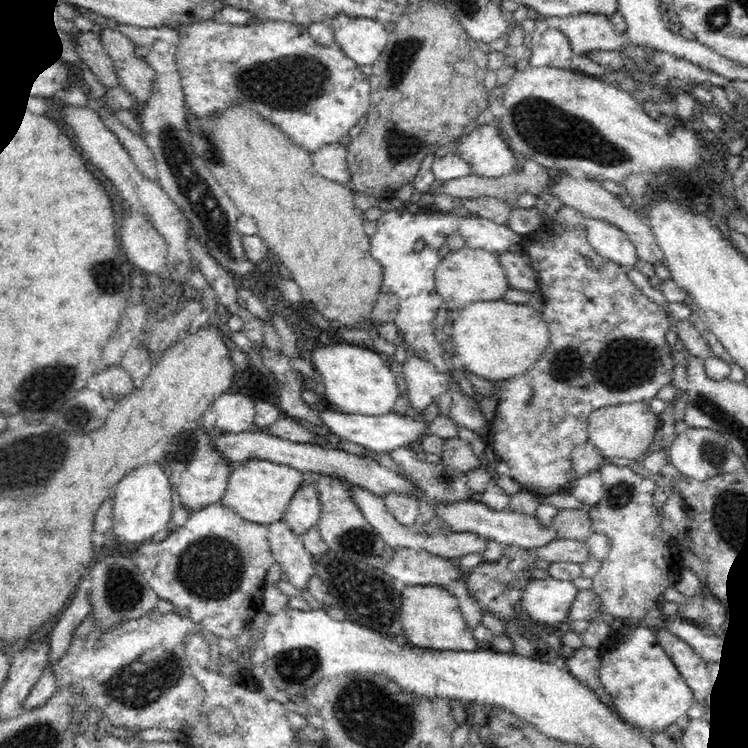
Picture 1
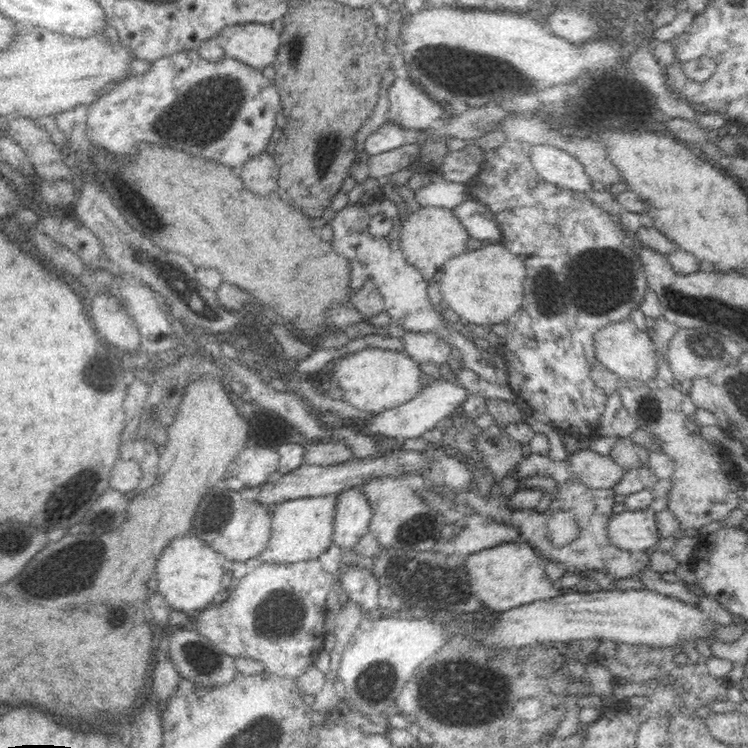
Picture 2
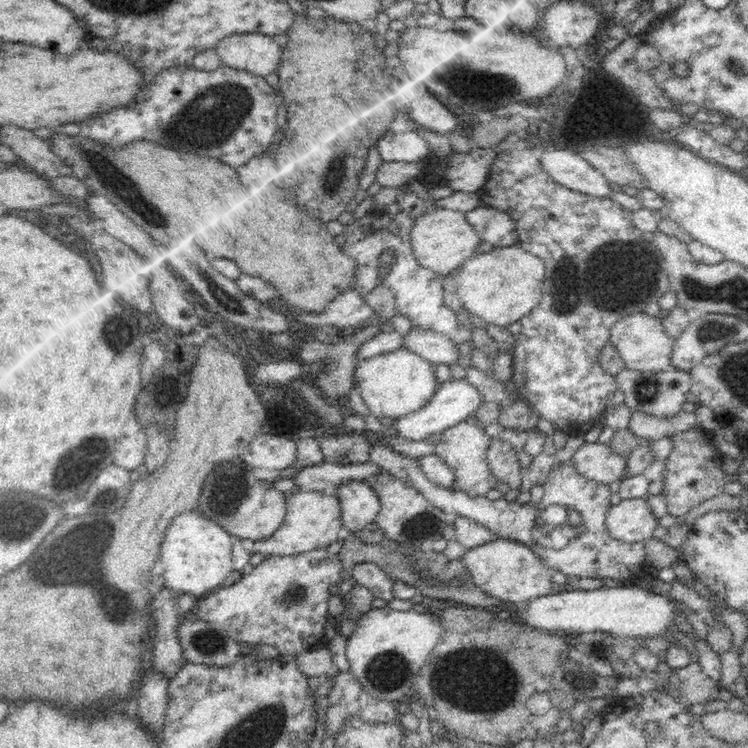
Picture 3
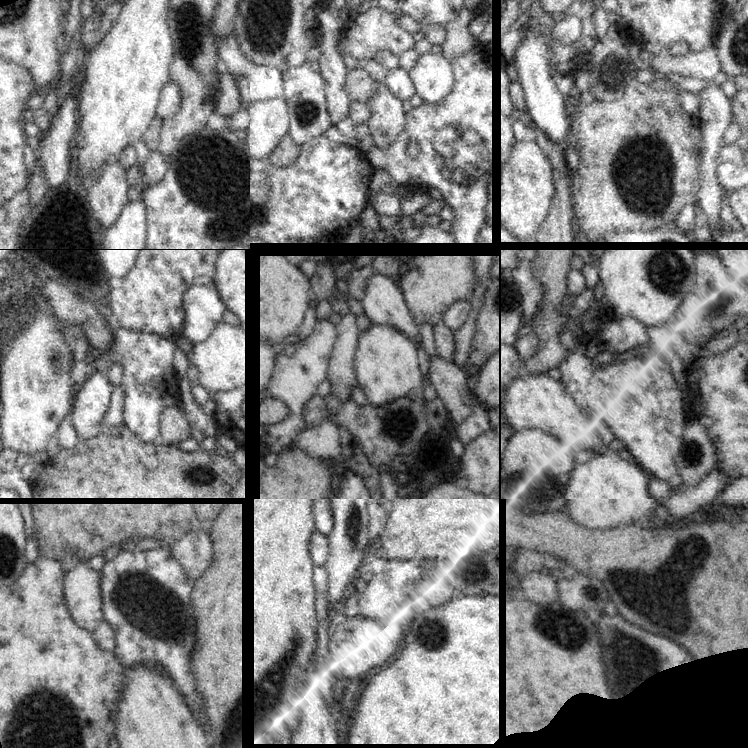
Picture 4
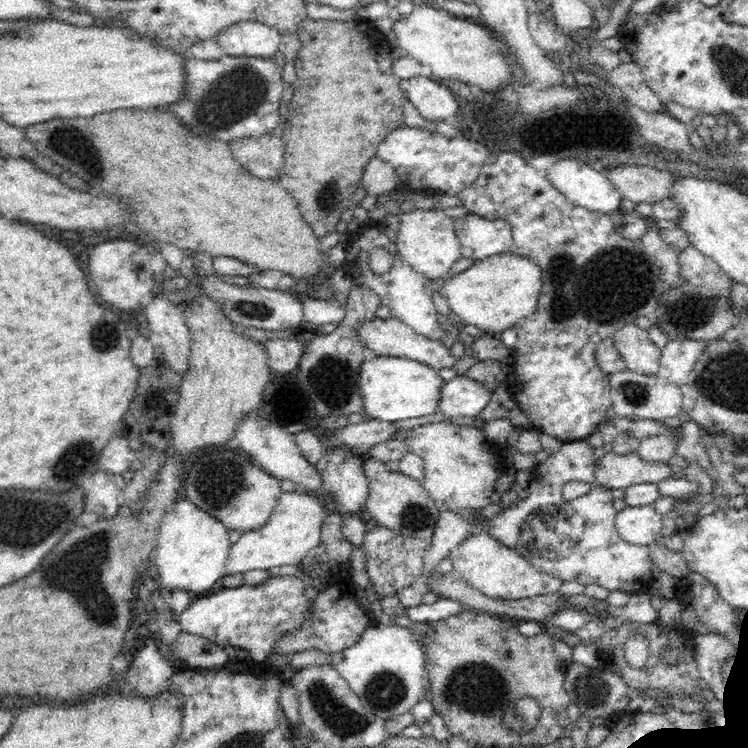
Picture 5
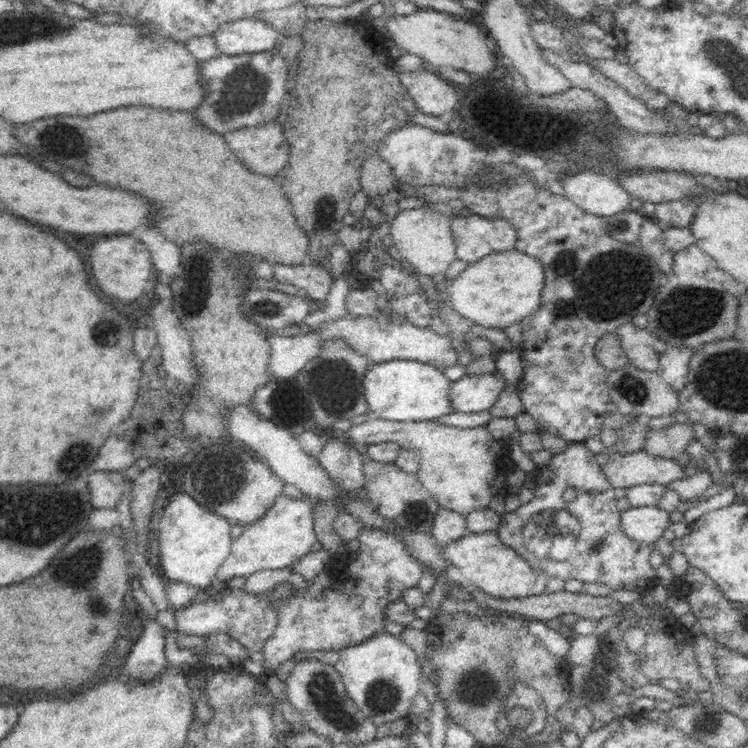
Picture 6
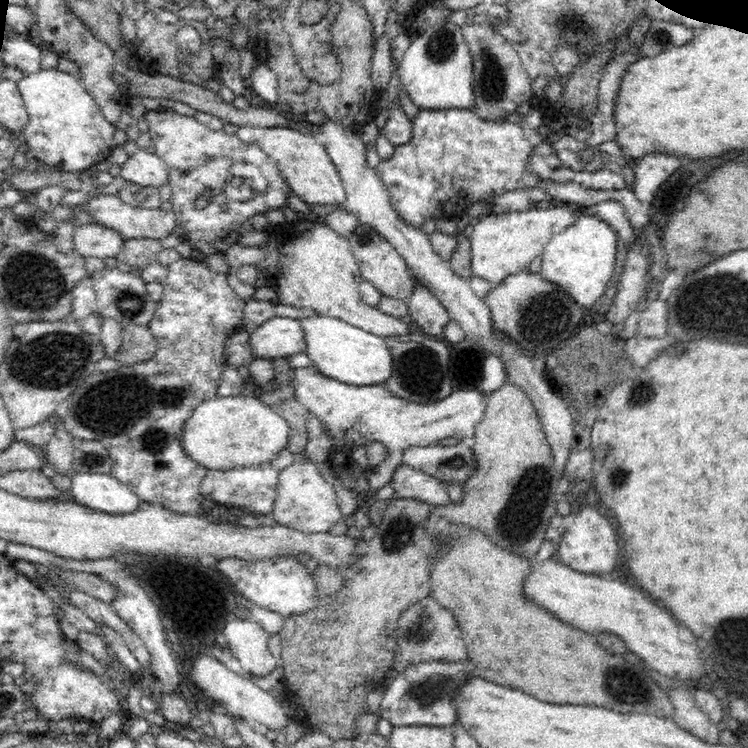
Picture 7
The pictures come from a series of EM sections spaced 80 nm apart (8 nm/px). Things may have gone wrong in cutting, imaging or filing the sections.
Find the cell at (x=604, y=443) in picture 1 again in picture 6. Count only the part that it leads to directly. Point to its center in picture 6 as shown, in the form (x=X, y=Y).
(x=635, y=341)

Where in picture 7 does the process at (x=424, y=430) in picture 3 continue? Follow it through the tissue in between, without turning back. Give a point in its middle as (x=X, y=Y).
(x=280, y=337)

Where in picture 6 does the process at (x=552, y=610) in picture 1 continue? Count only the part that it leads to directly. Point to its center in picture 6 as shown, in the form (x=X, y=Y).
(x=645, y=524)

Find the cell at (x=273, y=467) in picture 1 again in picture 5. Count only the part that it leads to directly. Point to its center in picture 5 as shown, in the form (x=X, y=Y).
(x=295, y=528)

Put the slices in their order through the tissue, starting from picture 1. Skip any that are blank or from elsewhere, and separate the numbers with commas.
1, 2, 3, 4, 5, 6, 7

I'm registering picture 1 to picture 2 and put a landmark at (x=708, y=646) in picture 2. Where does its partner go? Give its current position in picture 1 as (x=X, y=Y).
(x=593, y=741)

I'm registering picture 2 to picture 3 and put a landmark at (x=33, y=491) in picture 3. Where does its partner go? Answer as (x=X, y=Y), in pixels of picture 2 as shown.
(x=30, y=514)

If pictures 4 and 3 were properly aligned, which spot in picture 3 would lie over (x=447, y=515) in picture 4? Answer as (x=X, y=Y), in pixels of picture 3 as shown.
(x=226, y=402)

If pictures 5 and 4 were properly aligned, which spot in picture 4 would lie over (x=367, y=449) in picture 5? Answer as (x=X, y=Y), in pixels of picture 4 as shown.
(x=454, y=367)

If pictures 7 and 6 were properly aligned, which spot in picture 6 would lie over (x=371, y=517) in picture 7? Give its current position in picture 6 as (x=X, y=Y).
(x=352, y=237)

